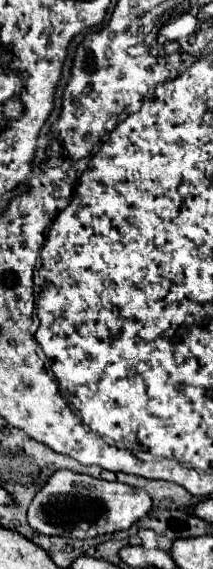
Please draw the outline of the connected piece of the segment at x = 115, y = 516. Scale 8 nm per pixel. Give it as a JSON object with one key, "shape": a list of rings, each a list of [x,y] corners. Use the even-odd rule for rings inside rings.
{"shape":[[[57,470],[35,494],[27,510],[27,522],[31,528],[47,536],[69,536],[83,540],[101,534],[113,534],[117,530],[127,530],[149,510],[149,494],[139,488],[97,480],[71,470]]]}

